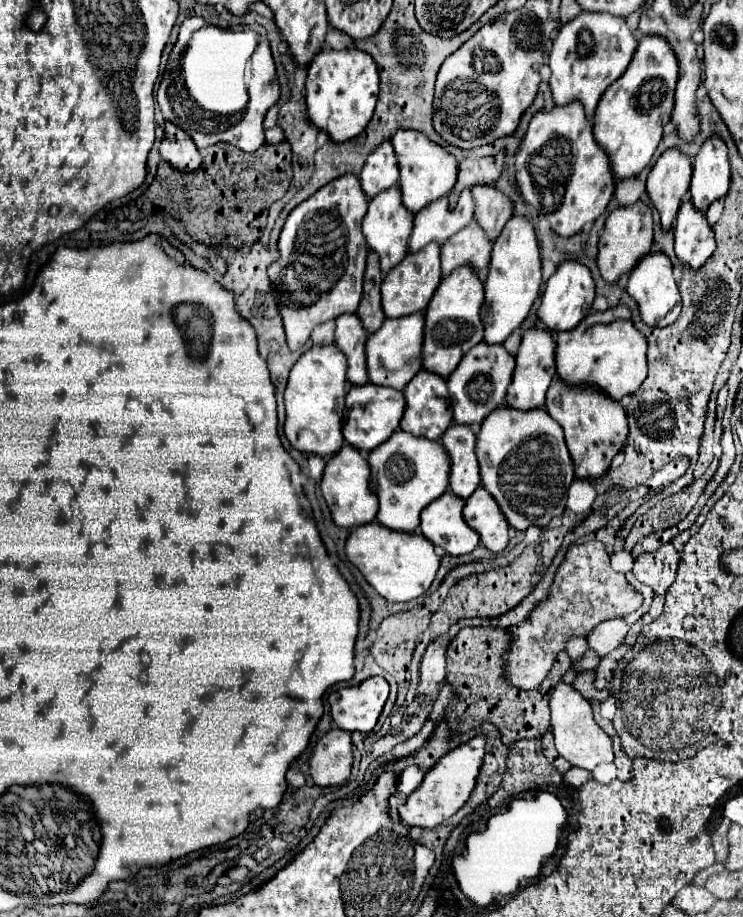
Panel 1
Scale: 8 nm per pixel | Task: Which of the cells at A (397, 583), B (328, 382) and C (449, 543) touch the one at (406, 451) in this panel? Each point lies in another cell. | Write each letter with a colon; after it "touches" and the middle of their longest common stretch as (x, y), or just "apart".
A: touches (394, 529)
B: apart
C: touches (428, 505)

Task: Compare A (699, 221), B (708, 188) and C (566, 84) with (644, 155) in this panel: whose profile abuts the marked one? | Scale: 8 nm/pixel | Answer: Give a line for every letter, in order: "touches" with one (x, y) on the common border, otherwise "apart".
A: apart
B: apart
C: touches (614, 81)

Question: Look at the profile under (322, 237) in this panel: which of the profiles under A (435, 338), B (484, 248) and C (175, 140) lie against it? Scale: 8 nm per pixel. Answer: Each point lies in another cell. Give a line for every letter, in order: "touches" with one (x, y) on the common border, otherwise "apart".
A: apart
B: apart
C: apart

